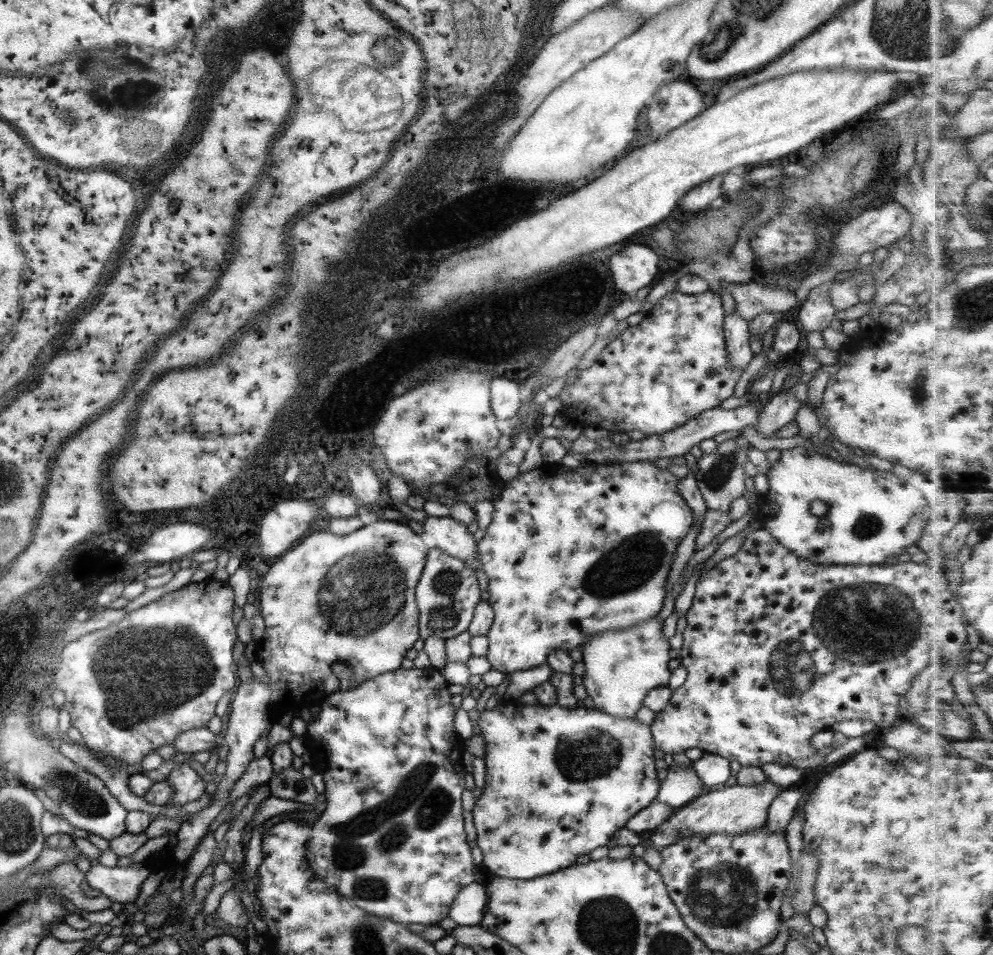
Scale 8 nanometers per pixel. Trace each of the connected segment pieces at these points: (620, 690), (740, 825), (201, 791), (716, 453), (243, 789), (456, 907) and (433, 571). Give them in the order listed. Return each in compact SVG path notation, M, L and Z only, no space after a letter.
M652 616L648 619L625 631L601 632L580 644L576 658L580 659L584 664L582 685L586 694L591 698L595 710L615 718L632 718L636 710L639 710L649 690L667 686L671 673L667 669L667 662L670 660L670 646L668 645L668 640L661 633L662 623L657 620L657 616Z
M763 781L754 785L738 785L728 783L723 790L704 791L697 798L689 801L687 805L678 808L647 835L647 839L657 850L667 848L669 844L677 844L677 840L687 836L707 836L709 834L725 834L725 836L739 836L755 833L765 826L767 812L771 801L779 795L783 787Z
M187 762L171 769L165 781L172 784L174 793L171 794L169 803L163 806L181 806L181 804L198 800L207 792L205 782L189 767Z
M740 434L716 444L715 450L703 456L696 462L697 472L694 475L696 486L704 498L707 510L728 512L731 501L743 496L743 465L748 461L747 453L752 446Z
M267 754L260 758L252 758L245 772L231 785L228 790L227 802L234 802L245 795L254 784L267 783L272 776L270 757Z
M482 879L461 888L451 903L448 917L459 926L475 926L486 910L487 890Z
M429 548L426 552L425 564L421 576L414 588L414 597L418 610L418 635L421 640L428 636L438 636L443 640L466 632L471 623L474 608L480 603L479 594L483 591L482 578L473 569L465 567L462 560L447 556L442 550Z

